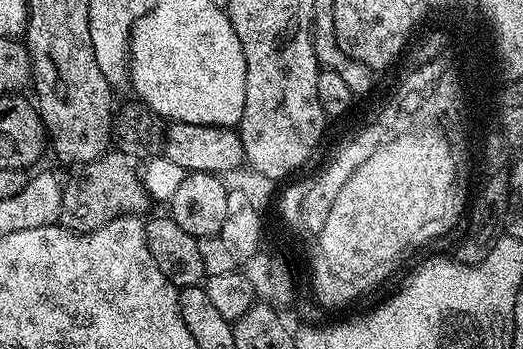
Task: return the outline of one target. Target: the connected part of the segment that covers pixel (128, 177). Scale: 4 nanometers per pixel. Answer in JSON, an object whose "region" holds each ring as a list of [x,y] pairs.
{"region":[[[111,150],[91,161],[82,169],[80,176],[63,184],[63,197],[58,223],[71,232],[92,232],[101,230],[118,216],[139,216],[153,204],[151,197],[140,180],[140,173],[130,168],[128,157]]]}

